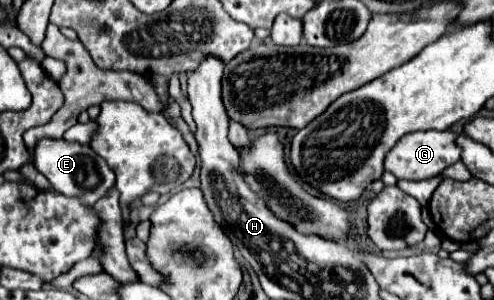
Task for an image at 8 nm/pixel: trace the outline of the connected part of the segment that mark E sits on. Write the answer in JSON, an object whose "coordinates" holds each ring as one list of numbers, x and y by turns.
{"coordinates":[[38,139,34,145,34,167,52,183,54,189,60,189,62,193,80,197,86,205,94,205,104,193,108,193,110,187,114,187,114,173,106,165,106,161,92,151,92,147,78,143,78,141,66,141,62,139]]}

